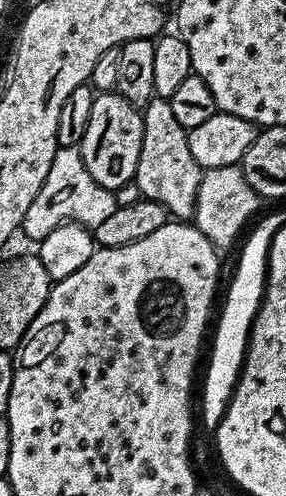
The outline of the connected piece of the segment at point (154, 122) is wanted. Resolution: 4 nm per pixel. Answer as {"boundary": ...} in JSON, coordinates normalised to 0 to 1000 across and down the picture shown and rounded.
{"boundary":[[[535,198],[500,228],[500,276],[493,278],[493,319],[479,319],[479,343],[469,369],[486,379],[490,397],[503,403],[563,407],[577,415],[587,438],[626,448],[654,448],[682,433],[692,377],[713,341],[675,321],[654,284],[657,260],[619,246],[605,232],[594,200]]]}

